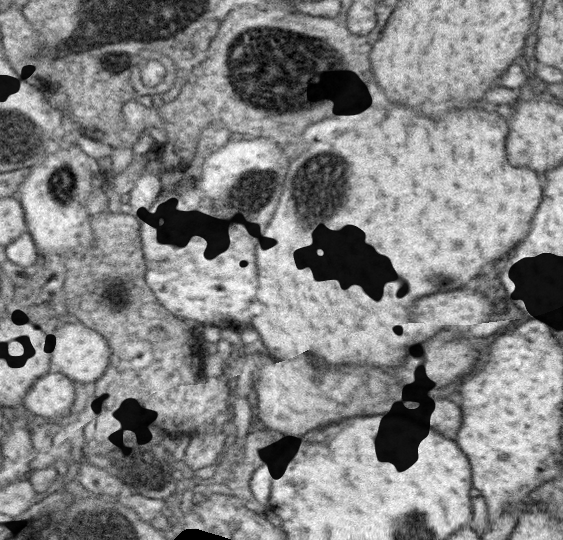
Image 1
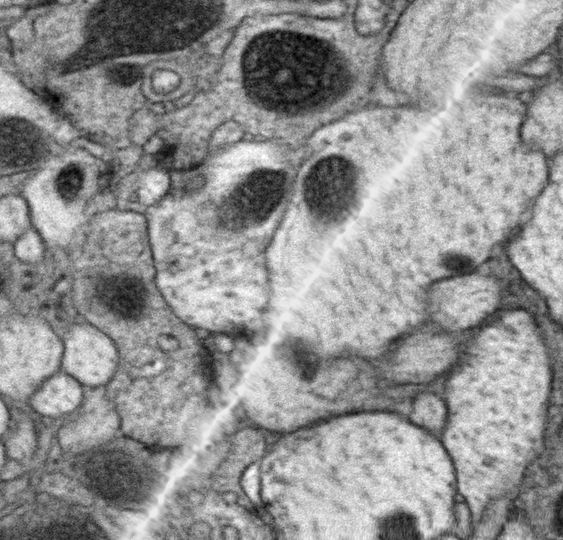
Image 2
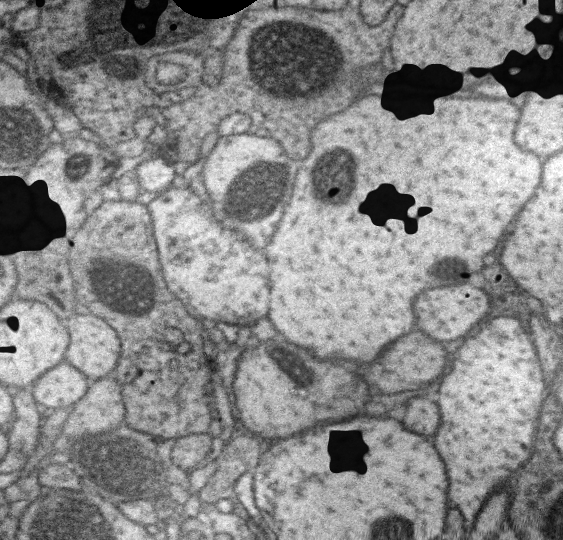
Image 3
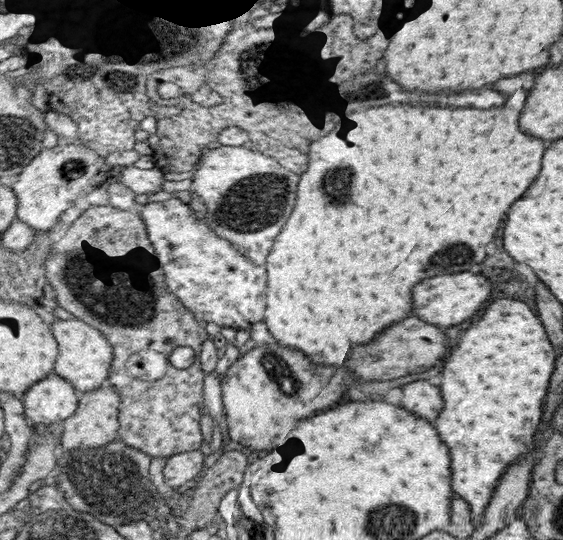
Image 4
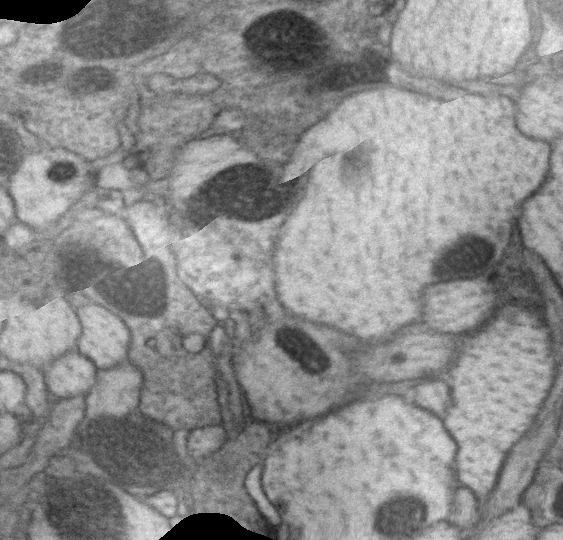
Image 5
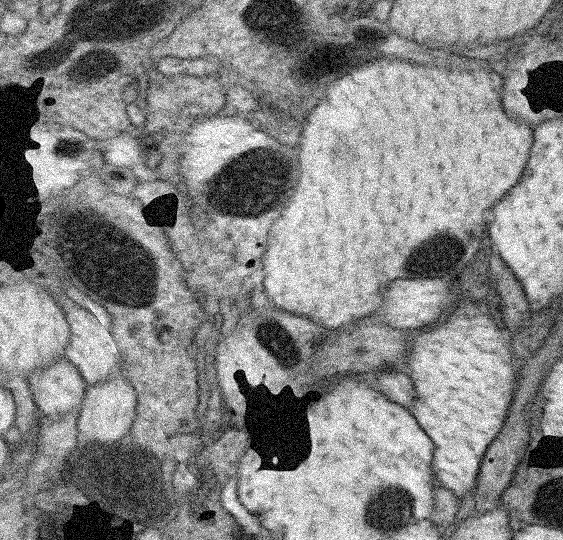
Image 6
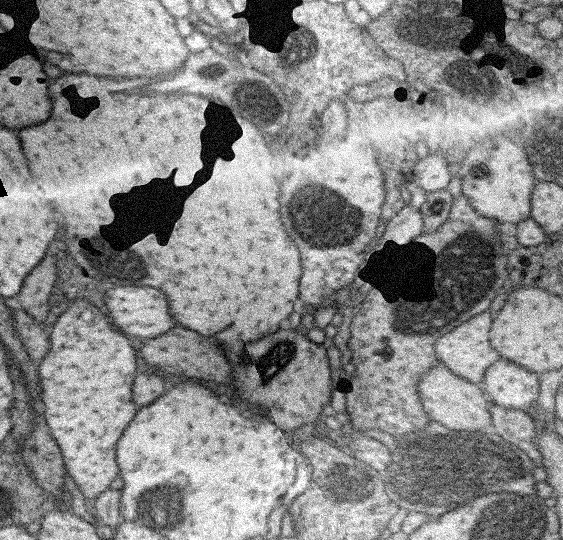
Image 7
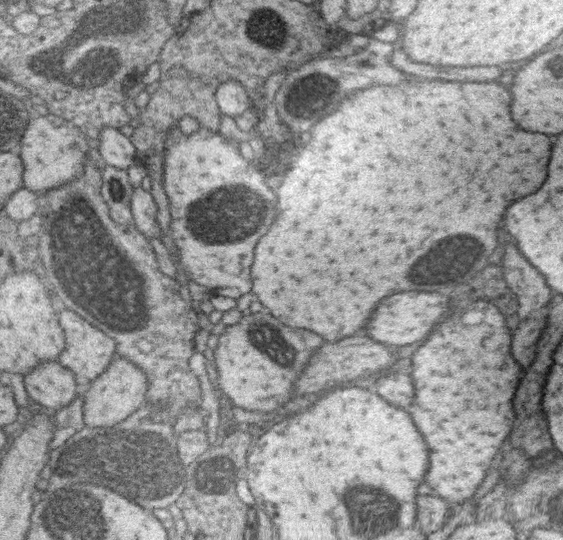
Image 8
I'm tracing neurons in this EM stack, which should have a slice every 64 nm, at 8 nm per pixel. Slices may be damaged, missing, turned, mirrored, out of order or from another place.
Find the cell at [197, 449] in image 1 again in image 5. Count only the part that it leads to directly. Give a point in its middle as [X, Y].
[203, 442]

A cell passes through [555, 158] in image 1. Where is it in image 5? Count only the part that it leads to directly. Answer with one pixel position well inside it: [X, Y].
[555, 109]

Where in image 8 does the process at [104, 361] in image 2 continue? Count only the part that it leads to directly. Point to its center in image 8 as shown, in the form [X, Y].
[89, 353]

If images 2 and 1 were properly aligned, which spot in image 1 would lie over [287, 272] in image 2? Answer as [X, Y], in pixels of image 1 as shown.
[273, 267]

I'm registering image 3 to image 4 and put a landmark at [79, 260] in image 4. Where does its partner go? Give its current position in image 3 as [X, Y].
[92, 254]

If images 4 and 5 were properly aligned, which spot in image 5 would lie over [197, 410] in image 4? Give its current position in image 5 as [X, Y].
[215, 389]

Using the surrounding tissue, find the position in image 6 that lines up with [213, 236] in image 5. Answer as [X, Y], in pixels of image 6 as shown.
[211, 232]

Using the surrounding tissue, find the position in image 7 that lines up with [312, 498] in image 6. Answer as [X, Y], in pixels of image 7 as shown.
[231, 492]

